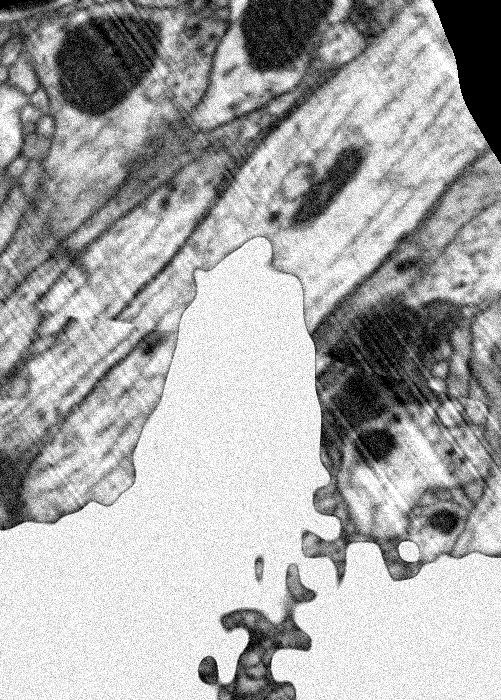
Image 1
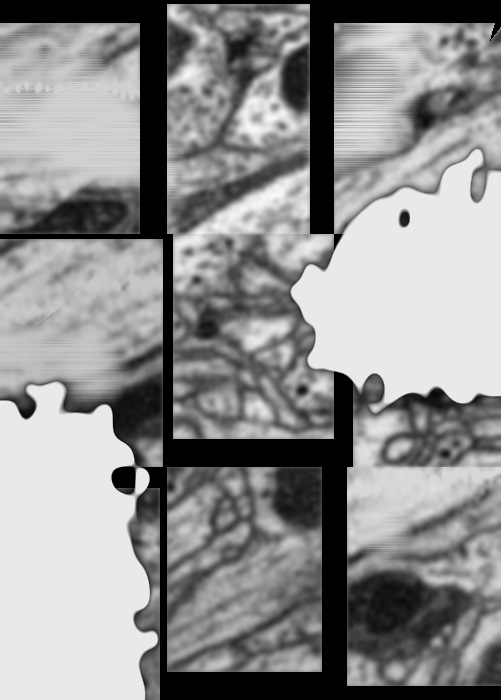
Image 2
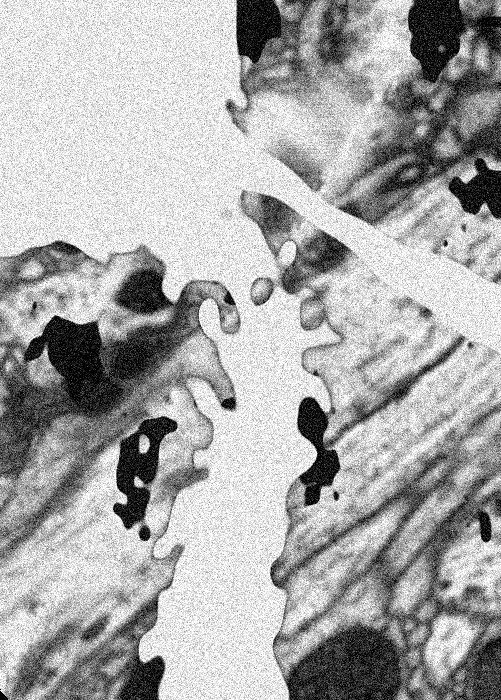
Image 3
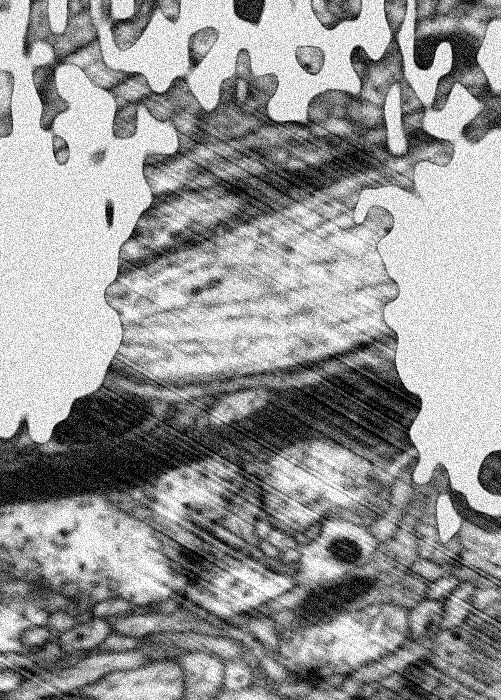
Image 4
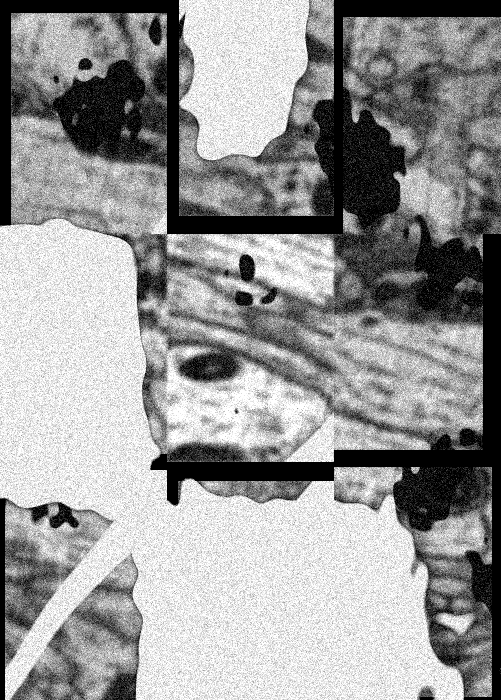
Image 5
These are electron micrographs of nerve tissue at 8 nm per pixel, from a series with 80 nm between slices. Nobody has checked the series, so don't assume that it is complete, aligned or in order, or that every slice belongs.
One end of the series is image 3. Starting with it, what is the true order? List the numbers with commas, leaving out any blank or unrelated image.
3, 5, 1, 2, 4

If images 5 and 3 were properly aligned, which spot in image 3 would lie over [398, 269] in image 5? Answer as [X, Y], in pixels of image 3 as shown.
[401, 153]

